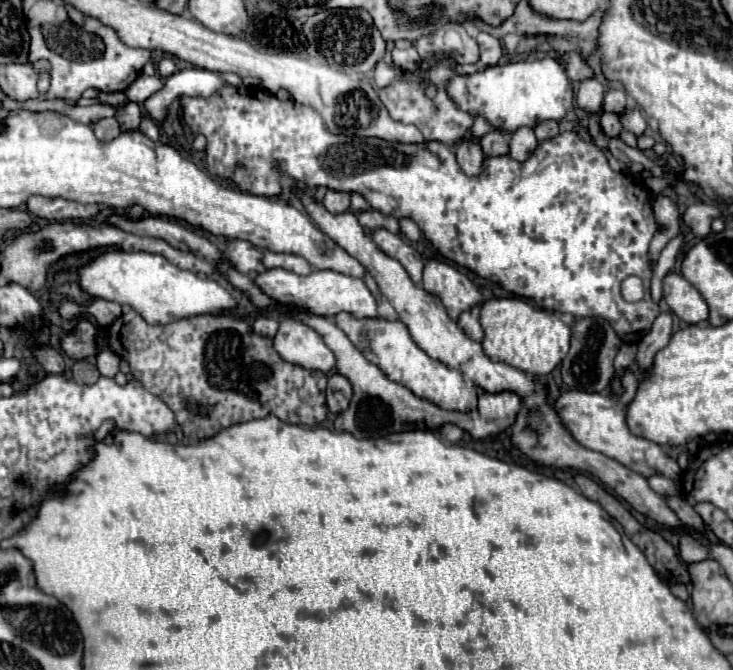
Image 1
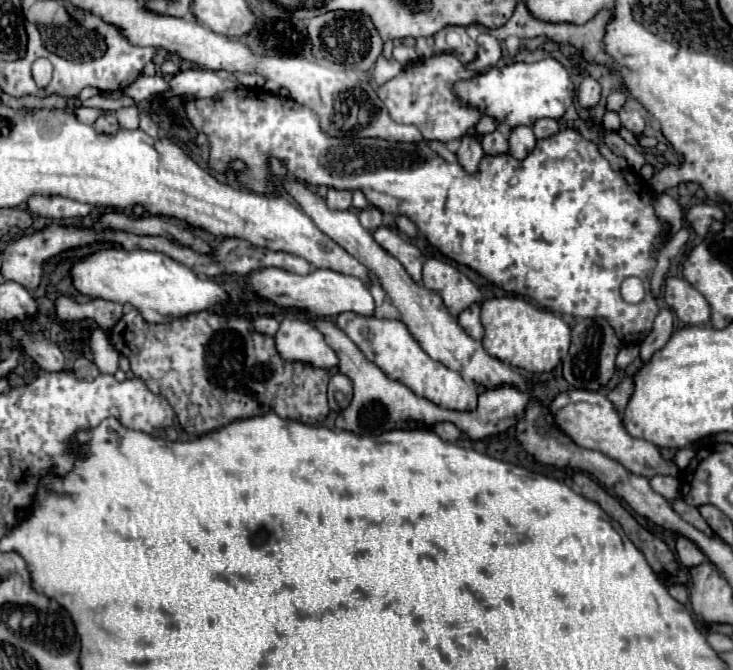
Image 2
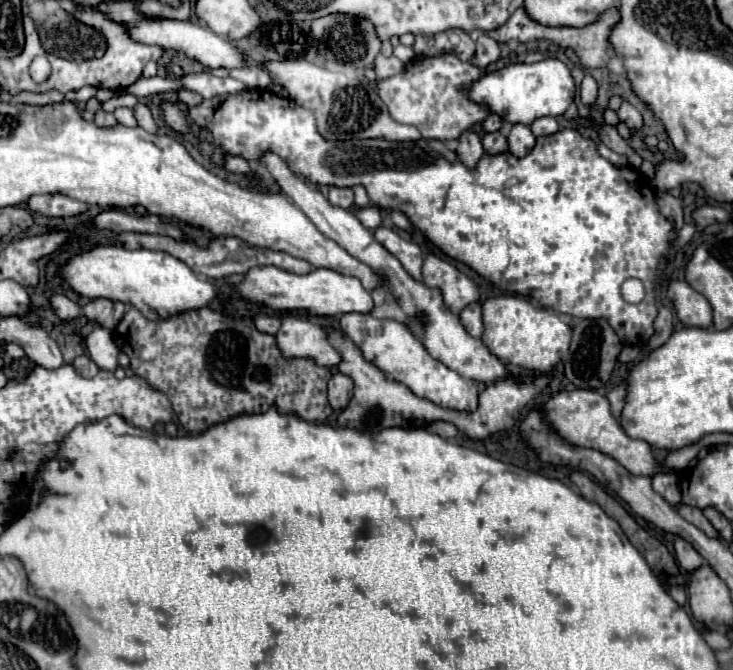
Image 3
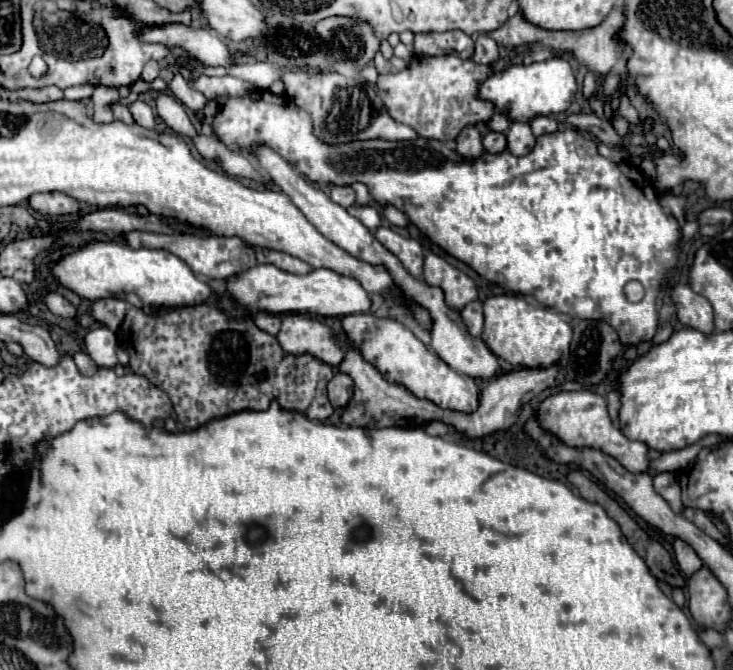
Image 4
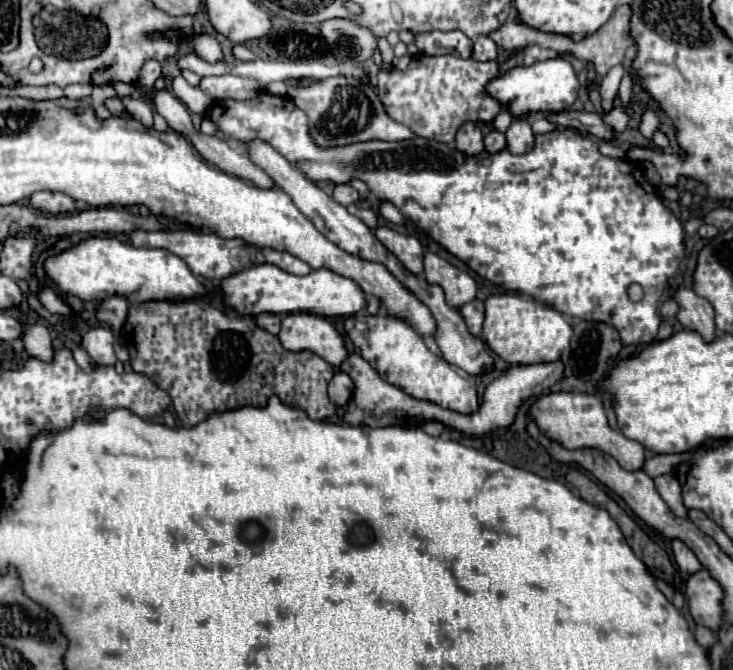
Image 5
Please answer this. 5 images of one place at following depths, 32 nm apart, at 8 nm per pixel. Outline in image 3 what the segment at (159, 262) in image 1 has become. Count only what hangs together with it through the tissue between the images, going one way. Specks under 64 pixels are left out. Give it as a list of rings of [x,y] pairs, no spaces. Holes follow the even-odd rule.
[[[98,244],[86,252],[72,256],[60,268],[62,280],[80,296],[96,300],[110,298],[128,302],[150,320],[168,316],[168,312],[186,312],[192,308],[206,306],[214,296],[216,288],[208,280],[200,280],[182,260],[156,252],[156,250],[128,250],[122,244]]]

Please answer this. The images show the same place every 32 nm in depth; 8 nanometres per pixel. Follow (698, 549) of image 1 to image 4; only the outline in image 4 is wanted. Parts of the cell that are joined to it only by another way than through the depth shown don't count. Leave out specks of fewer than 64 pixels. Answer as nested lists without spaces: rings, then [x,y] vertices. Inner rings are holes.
[[[680,538],[674,540],[674,556],[676,556],[676,562],[680,566],[682,572],[698,572],[702,568],[702,560],[698,558],[698,554]]]

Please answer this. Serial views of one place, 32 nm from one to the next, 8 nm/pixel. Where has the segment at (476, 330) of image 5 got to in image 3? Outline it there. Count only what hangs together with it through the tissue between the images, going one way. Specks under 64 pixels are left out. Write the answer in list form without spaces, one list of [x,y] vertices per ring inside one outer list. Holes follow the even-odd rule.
[[[472,302],[460,312],[460,322],[464,324],[466,332],[474,338],[482,336],[482,304]]]

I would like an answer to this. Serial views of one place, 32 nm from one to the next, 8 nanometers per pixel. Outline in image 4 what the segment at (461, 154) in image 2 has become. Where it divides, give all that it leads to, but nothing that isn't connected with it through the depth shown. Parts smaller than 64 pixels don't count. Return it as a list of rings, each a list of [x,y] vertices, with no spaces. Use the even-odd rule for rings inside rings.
[[[466,126],[456,138],[456,150],[466,158],[476,158],[482,154],[482,136],[476,126]]]

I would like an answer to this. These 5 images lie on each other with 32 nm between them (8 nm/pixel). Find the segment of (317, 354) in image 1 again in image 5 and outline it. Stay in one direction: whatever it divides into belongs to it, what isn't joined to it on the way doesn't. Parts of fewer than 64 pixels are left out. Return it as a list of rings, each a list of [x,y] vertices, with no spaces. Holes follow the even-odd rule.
[[[308,312],[286,314],[282,318],[282,330],[278,336],[284,348],[292,352],[308,348],[310,352],[324,356],[324,360],[328,360],[332,366],[340,366],[348,358],[344,336],[324,316]]]

